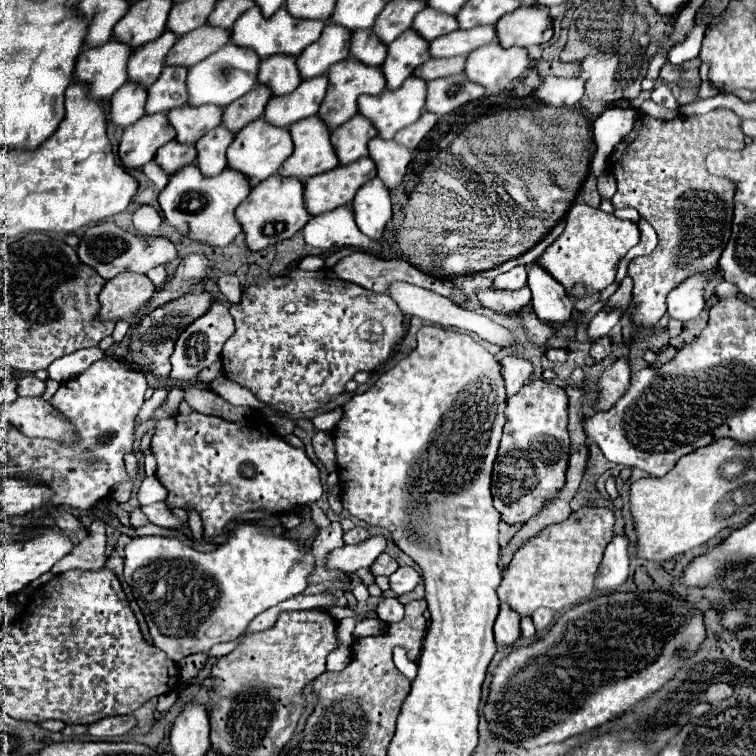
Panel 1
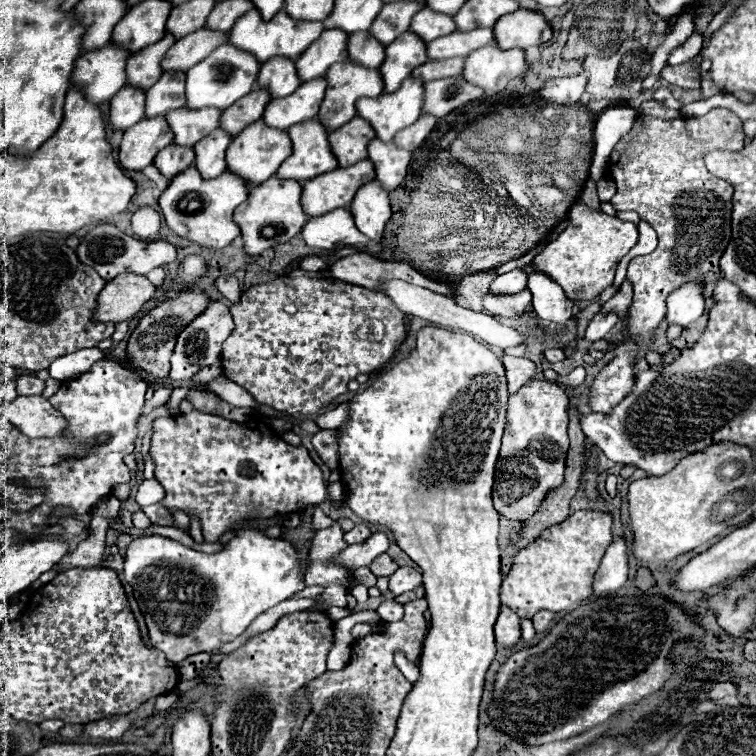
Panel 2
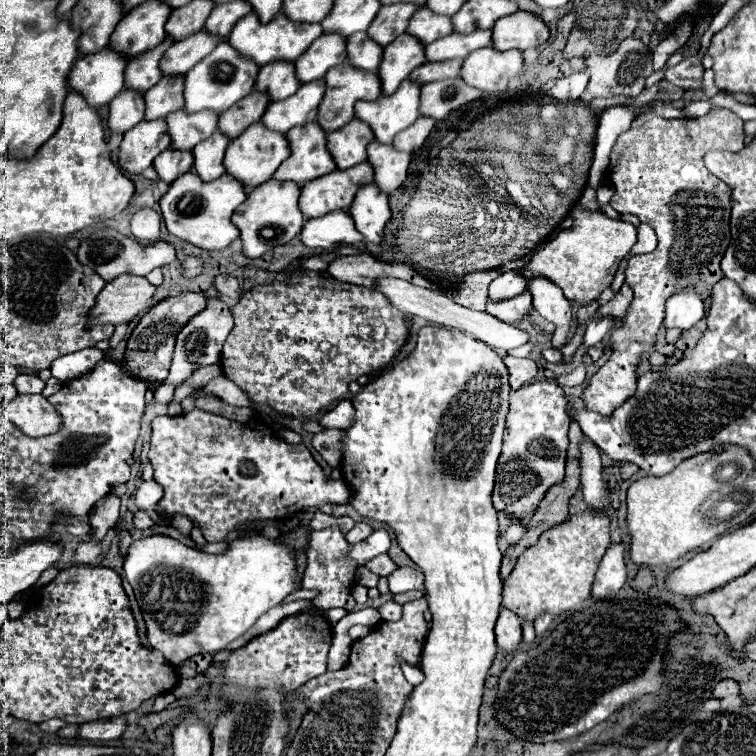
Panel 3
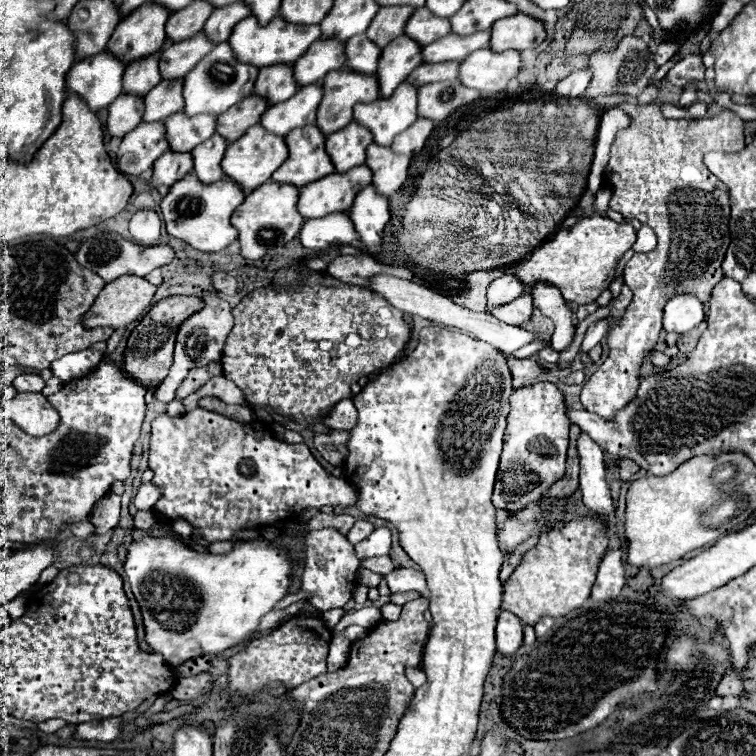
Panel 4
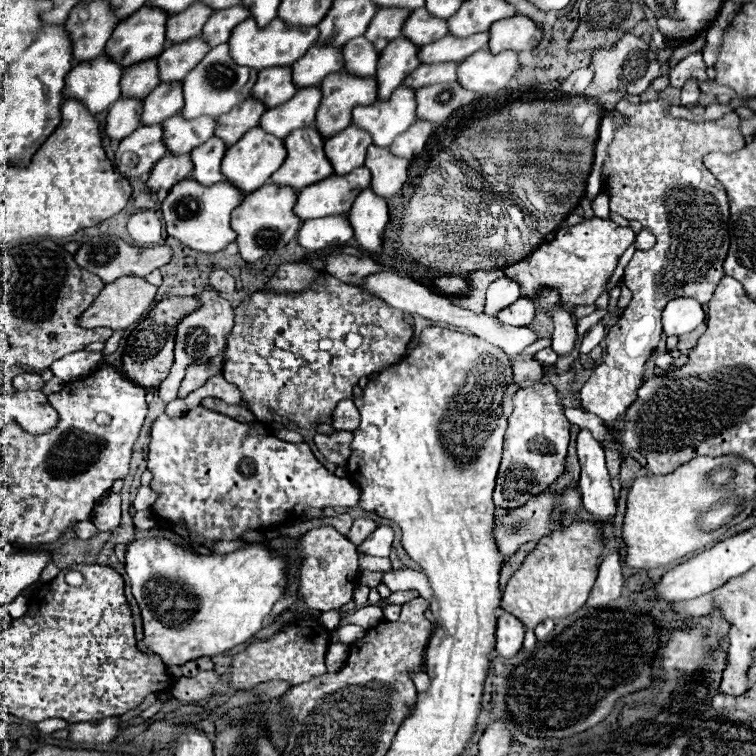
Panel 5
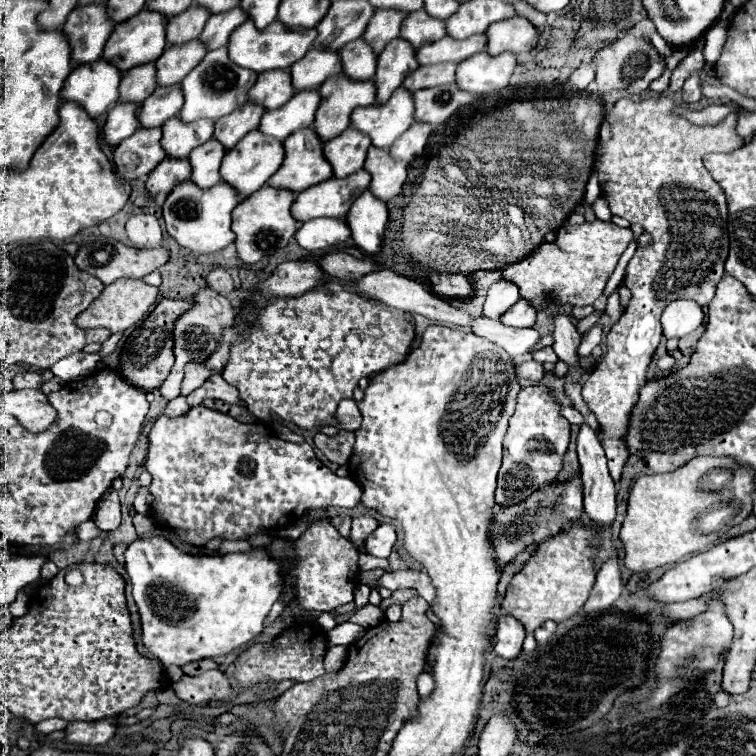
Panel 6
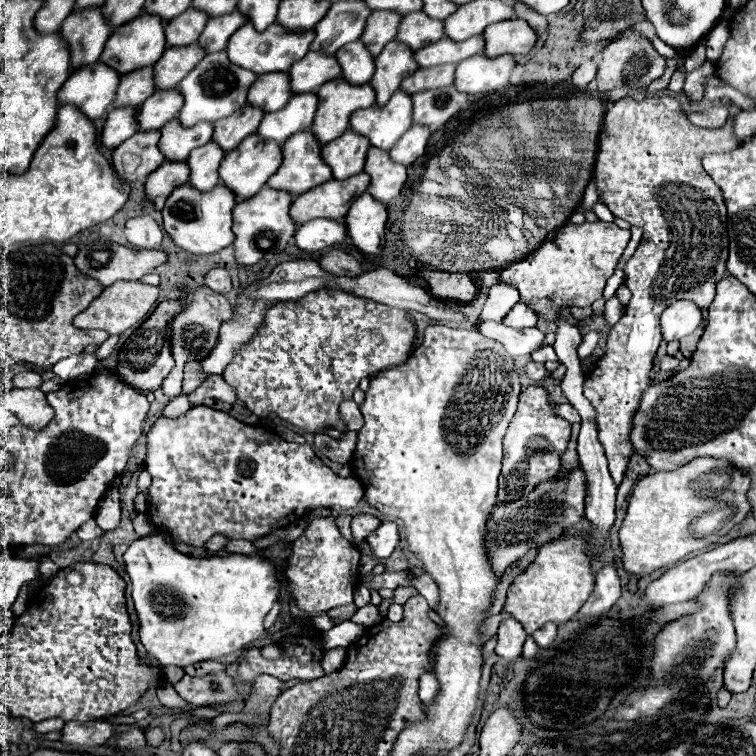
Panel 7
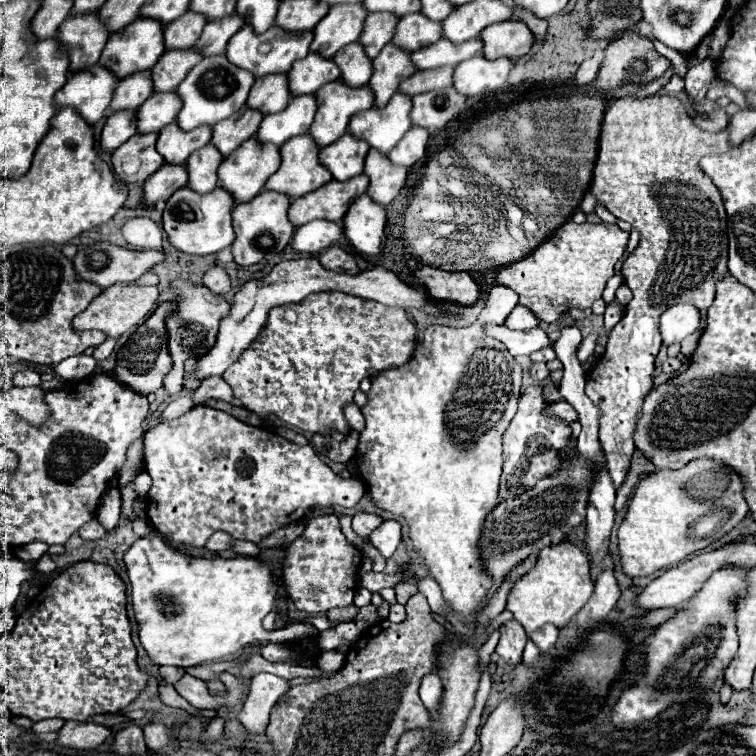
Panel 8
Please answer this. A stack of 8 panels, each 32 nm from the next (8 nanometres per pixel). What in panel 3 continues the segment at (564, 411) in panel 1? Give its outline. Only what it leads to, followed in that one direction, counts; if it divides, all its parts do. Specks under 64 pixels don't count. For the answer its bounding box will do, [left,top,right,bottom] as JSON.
[492,382,568,518]

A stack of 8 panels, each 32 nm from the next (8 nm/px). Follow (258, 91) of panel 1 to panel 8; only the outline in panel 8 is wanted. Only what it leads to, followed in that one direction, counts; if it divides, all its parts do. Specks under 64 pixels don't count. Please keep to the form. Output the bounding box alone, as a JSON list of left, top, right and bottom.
[212,106,262,158]

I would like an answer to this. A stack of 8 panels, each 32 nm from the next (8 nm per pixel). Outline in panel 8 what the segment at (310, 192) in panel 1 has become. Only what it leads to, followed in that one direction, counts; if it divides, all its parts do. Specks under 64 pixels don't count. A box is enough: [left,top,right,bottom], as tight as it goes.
[288,176,368,228]

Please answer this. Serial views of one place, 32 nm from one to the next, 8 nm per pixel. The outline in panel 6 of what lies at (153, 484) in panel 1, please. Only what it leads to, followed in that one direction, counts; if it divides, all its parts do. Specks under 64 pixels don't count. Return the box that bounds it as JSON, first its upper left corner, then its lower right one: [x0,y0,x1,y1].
[134,488,154,512]

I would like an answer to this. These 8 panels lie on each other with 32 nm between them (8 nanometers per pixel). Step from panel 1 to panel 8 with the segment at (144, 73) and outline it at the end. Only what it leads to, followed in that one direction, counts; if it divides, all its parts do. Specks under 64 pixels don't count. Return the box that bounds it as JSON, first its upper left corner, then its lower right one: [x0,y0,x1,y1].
[110,74,152,110]

